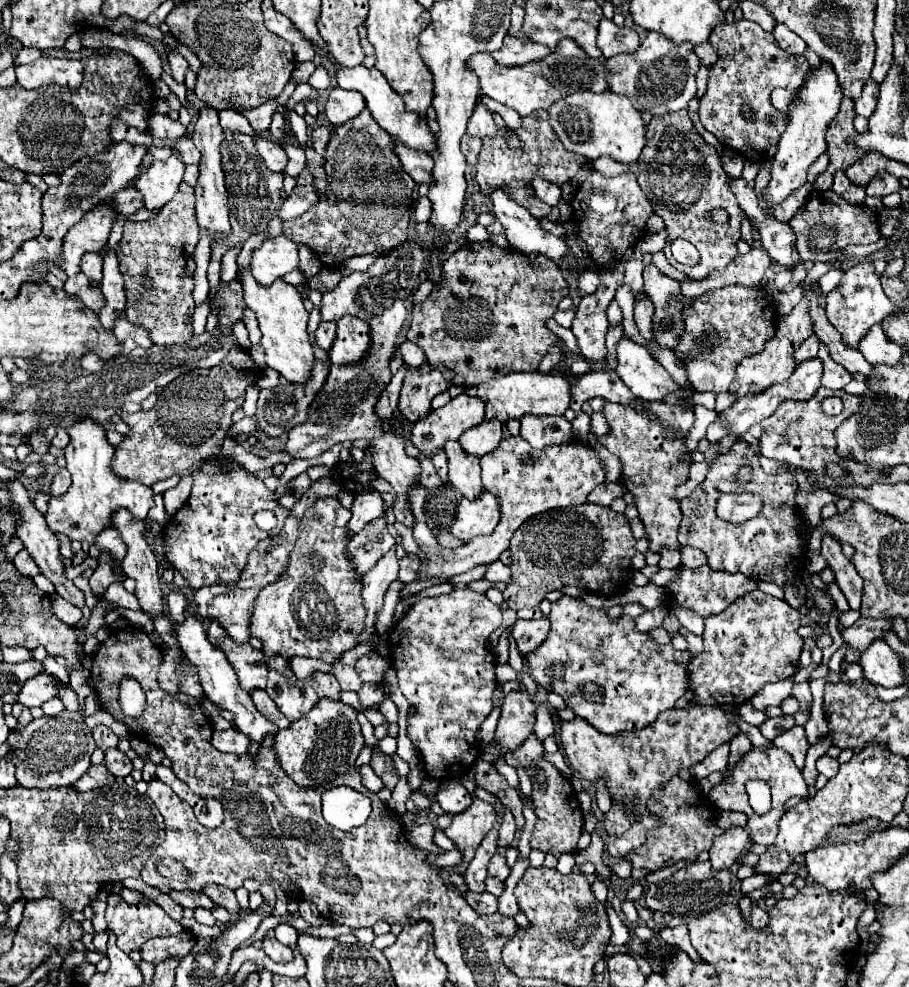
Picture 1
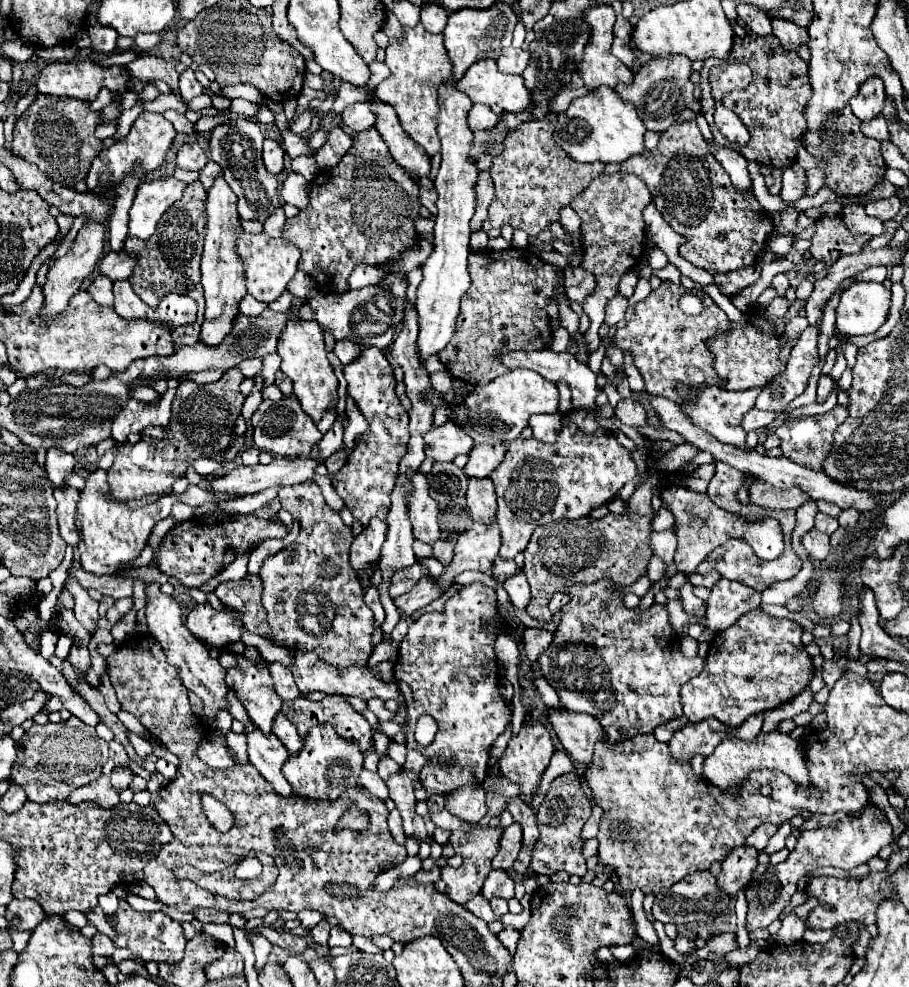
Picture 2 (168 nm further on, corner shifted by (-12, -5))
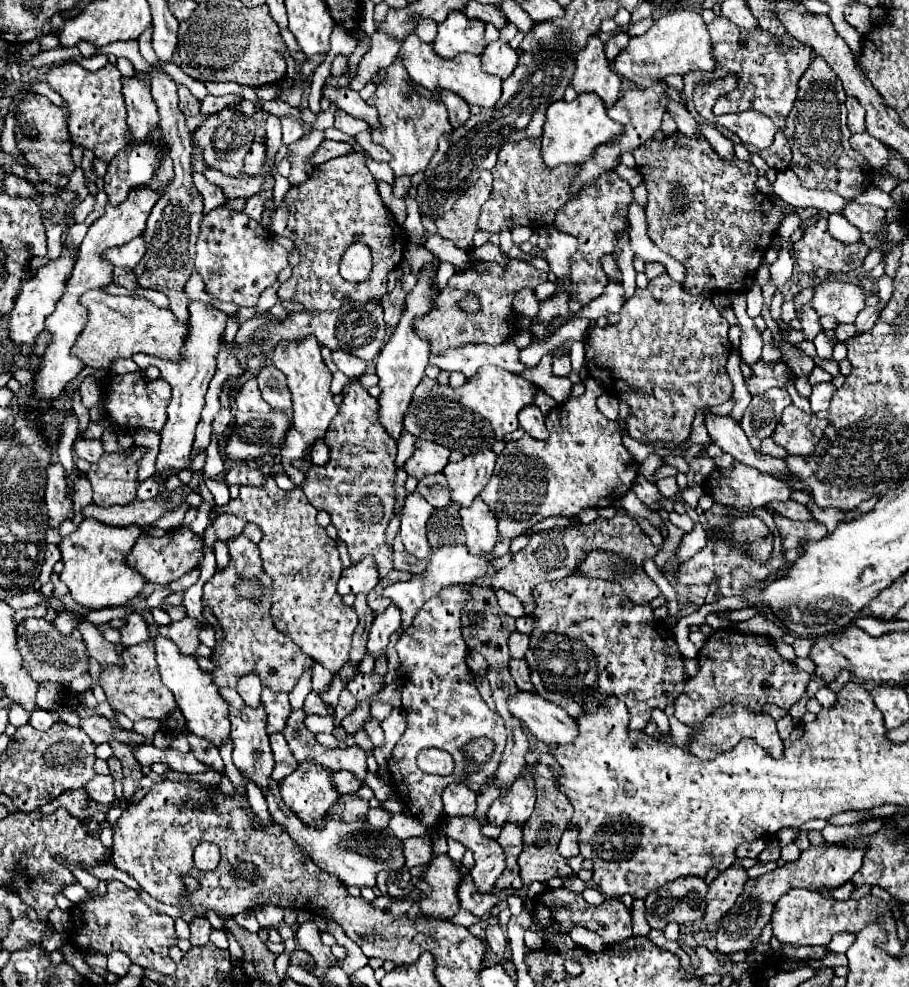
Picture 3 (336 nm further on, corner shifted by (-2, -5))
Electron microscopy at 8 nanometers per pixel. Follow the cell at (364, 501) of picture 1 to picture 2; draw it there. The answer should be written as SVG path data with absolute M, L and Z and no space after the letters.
M371 519L371 523L353 539L351 567L355 569L355 573L363 571L367 563L377 563L387 531L389 531L389 525L385 521Z

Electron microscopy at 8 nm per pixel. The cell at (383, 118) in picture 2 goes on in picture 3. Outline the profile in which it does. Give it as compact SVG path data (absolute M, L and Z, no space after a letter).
M323 85L323 97L333 103L337 109L349 113L351 117L363 119L365 123L369 123L371 129L379 127L379 117L375 107L367 105L357 91L349 89L349 87L337 87L337 85Z

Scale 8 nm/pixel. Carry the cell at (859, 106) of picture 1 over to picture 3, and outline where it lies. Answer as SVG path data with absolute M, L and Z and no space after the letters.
M855 133L855 135L851 135L851 147L855 151L859 151L869 161L869 165L875 171L881 171L885 167L885 163L889 161L887 147L881 141L877 141L871 135L867 135L867 133Z

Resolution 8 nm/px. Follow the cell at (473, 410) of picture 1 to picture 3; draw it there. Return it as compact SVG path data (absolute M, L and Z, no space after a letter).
M417 439L415 441L415 451L405 463L407 475L415 479L423 479L427 475L439 473L443 465L447 465L449 459L449 449L437 443L431 443L427 439Z

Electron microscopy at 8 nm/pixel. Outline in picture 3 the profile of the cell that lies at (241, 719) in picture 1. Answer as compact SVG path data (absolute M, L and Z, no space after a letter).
M271 781L271 791L267 791L267 803L269 803L269 813L275 823L285 827L289 837L305 849L305 853L311 857L311 861L323 869L329 875L335 875L345 887L375 887L377 885L377 875L381 871L401 871L405 865L405 855L401 847L401 839L395 837L395 833L385 827L385 829L375 829L367 821L353 821L353 823L343 823L343 821L333 821L327 819L325 831L311 831L311 827L303 827L291 811L287 811L287 805L281 799L279 789L275 789L275 781Z

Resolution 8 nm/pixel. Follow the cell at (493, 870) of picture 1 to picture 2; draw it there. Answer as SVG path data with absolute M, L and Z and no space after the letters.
M493 869L489 873L489 877L485 879L483 895L487 899L491 899L491 897L511 899L513 897L513 879L509 877L509 873L505 869Z

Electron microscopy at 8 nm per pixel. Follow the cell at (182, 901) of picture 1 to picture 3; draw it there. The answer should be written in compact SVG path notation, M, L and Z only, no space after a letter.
M207 919L191 921L191 945L207 945L211 933L211 923Z

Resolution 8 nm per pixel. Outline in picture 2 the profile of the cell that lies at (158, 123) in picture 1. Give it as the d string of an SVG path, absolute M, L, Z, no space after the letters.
M222 114L215 117L201 117L197 123L195 123L195 131L199 131L199 133L203 133L203 131L207 131L207 129L213 129L213 127L217 127L219 123L223 123L223 121L227 121L230 118L231 114Z

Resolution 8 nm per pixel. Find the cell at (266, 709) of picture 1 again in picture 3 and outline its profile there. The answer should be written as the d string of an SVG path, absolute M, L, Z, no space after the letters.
M275 733L275 735L269 735L271 739L271 749L273 749L273 755L275 755L275 769L273 769L273 775L271 779L275 783L281 783L287 775L291 775L297 767L297 759L291 755L289 751L289 745L285 741L285 737L281 733Z

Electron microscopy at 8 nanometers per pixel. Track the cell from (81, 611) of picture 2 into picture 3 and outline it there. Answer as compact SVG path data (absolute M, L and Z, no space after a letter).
M81 621L79 627L77 627L83 635L83 641L87 643L87 651L93 659L97 659L101 665L117 665L117 667L123 667L123 659L121 655L115 651L115 647L105 641L103 633L97 631L97 627L89 621Z

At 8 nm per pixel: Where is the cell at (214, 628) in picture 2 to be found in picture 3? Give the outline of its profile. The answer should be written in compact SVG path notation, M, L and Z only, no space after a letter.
M185 617L181 621L175 621L175 623L169 623L165 627L159 627L157 633L167 637L167 639L171 639L179 647L179 651L183 655L195 655L197 645L199 645L199 637L197 637L199 623L195 619Z

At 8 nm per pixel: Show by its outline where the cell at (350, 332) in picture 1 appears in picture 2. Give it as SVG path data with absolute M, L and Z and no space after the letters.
M363 347L359 359L353 359L343 367L343 375L347 379L347 391L355 399L359 411L369 421L369 431L361 435L357 447L349 455L347 463L341 467L337 475L331 475L333 487L345 505L351 509L353 517L363 525L369 525L369 519L379 517L385 519L391 507L391 491L395 487L399 461L407 451L409 431L407 431L407 411L399 403L395 395L395 377L393 367L389 365L383 349L379 347Z

